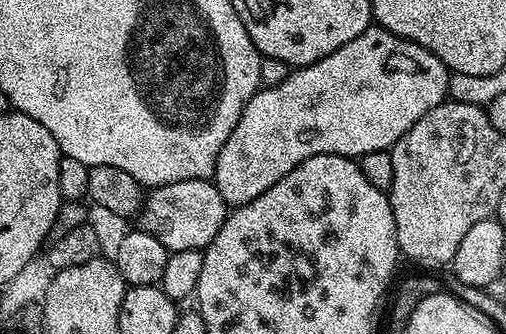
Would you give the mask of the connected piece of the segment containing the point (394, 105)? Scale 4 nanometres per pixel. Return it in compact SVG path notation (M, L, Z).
M367 27L342 49L305 67L295 68L277 87L261 86L238 117L222 153L216 158L214 182L229 208L235 209L254 201L290 169L315 155L345 155L356 159L366 153L387 151L430 109L448 99L450 72L444 62L422 45L398 37L386 28Z

